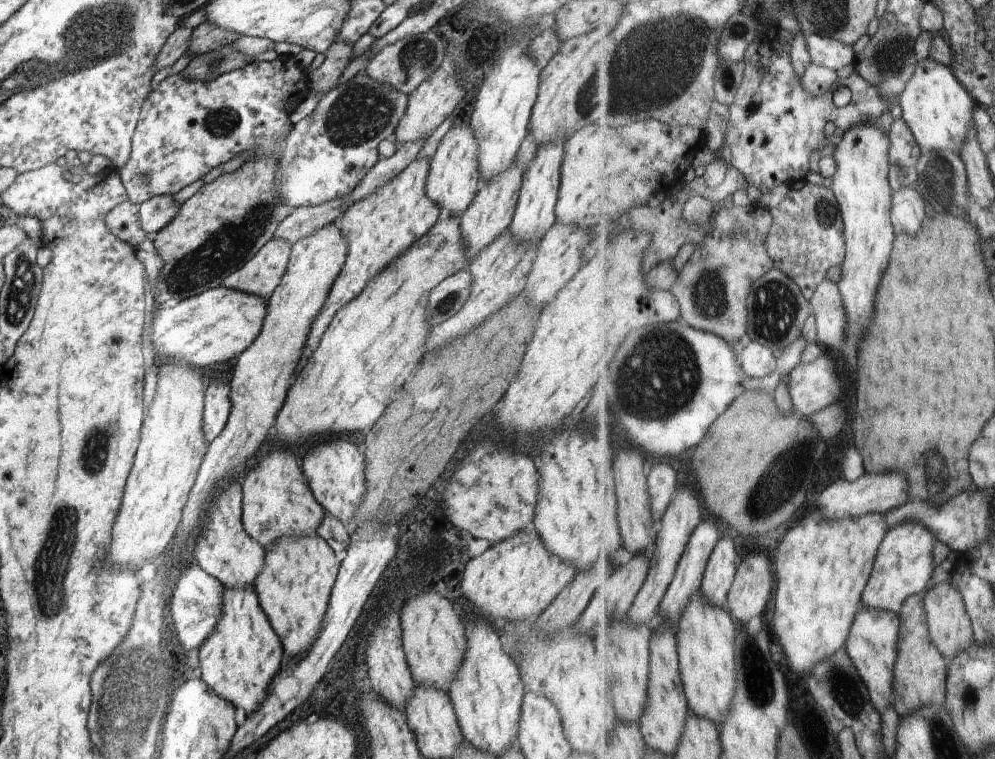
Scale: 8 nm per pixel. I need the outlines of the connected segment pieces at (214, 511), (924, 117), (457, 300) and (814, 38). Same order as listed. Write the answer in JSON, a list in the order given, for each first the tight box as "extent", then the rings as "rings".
[{"extent":[194,480,265,589],"rings":[[[234,480],[232,484],[224,488],[216,502],[216,506],[207,512],[206,520],[201,528],[201,535],[194,551],[198,565],[209,575],[217,578],[226,589],[239,589],[254,585],[255,578],[264,566],[265,547],[254,540],[244,530],[241,521],[242,488],[241,483]]]},{"extent":[900,55,978,151],"rings":[[[934,55],[919,62],[916,74],[908,83],[900,105],[904,117],[914,129],[926,149],[952,149],[963,151],[974,127],[978,102],[969,88],[956,76],[952,66],[944,64]]]},{"extent":[428,269,472,326],"rings":[[[462,269],[437,284],[429,294],[428,313],[432,326],[452,318],[471,295],[472,273]]]},{"extent":[809,34,857,70],"rings":[[[809,34],[813,60],[830,68],[840,70],[857,62],[856,48],[842,39],[821,34]]]}]

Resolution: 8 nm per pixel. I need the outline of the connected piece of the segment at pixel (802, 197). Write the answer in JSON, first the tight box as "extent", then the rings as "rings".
{"extent":[765,181,848,300],"rings":[[[807,181],[800,190],[792,189],[787,198],[773,209],[773,213],[775,223],[765,238],[765,245],[774,259],[775,268],[788,273],[800,284],[804,294],[813,300],[820,284],[827,280],[828,270],[844,266],[848,256],[847,224],[840,199],[832,187]]]}

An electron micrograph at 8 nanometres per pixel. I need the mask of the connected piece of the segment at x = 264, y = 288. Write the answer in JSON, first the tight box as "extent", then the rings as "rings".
{"extent":[222,237,291,300],"rings":[[[272,237],[251,259],[227,276],[222,285],[268,300],[286,272],[291,246],[290,241]]]}

